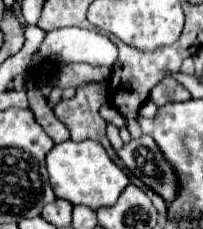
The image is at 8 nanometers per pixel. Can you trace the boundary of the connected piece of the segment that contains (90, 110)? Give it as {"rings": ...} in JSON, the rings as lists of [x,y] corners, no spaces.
{"rings":[[[76,92],[76,98],[72,100],[60,100],[60,104],[54,108],[54,116],[66,124],[66,128],[72,134],[74,142],[82,140],[96,140],[100,142],[108,156],[120,164],[114,148],[110,146],[106,138],[106,122],[98,114],[98,108],[106,102],[106,94],[102,92]]]}

